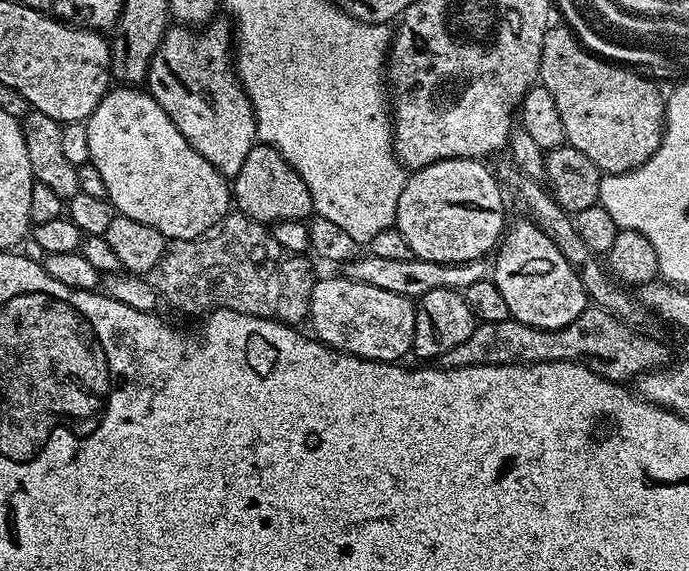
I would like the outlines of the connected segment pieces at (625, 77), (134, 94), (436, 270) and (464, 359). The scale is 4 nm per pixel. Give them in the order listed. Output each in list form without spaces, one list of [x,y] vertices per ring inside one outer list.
[[[556,26],[549,27],[548,32],[544,35],[542,52],[540,54],[539,83],[543,84],[546,90],[550,90],[554,103],[558,105],[558,115],[562,117],[562,126],[566,126],[567,147],[574,150],[582,150],[582,154],[586,154],[586,158],[590,158],[590,162],[594,162],[594,166],[598,166],[601,173],[619,174],[622,172],[633,172],[635,168],[645,164],[656,153],[660,145],[660,139],[664,137],[665,97],[662,95],[662,92],[660,96],[659,90],[646,77],[639,76],[639,74],[641,74],[639,71],[633,70],[631,67],[621,66],[616,62],[609,62],[607,59],[593,54],[577,39],[573,31],[567,26],[560,26],[560,28],[556,28]]]
[[[136,86],[105,92],[88,115],[86,135],[90,162],[102,174],[106,199],[119,215],[154,226],[168,240],[198,238],[228,215],[229,181],[182,138],[151,92]]]
[[[361,254],[356,259],[347,261],[343,268],[342,275],[345,280],[362,282],[366,286],[378,286],[378,290],[390,290],[390,294],[409,298],[418,298],[422,294],[430,294],[430,290],[443,288],[463,290],[474,286],[474,282],[489,279],[490,276],[490,264],[484,258],[461,264],[443,264],[415,258],[403,260],[402,258],[378,258],[371,254]]]
[[[589,306],[584,309],[570,326],[562,326],[558,330],[551,332],[545,328],[535,328],[526,326],[526,322],[518,322],[511,318],[498,322],[480,322],[476,329],[466,338],[466,342],[461,342],[459,346],[454,346],[454,350],[446,350],[438,358],[439,367],[442,368],[469,368],[470,366],[498,366],[499,364],[545,364],[546,362],[574,362],[575,364],[585,364],[589,370],[599,376],[604,376],[607,380],[626,382],[627,379],[639,378],[645,372],[659,370],[669,363],[668,348],[664,344],[659,344],[656,340],[651,340],[648,336],[643,336],[631,324],[625,324],[623,320],[608,312],[604,308]]]

